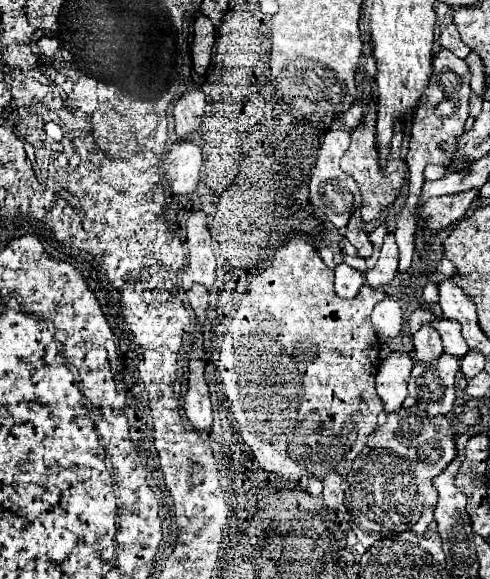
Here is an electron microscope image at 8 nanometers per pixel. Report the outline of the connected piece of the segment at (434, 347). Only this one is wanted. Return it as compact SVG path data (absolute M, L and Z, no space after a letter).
M421 327L413 335L413 345L415 345L415 361L423 363L437 363L437 359L443 353L443 345L439 339L439 333L433 327Z

